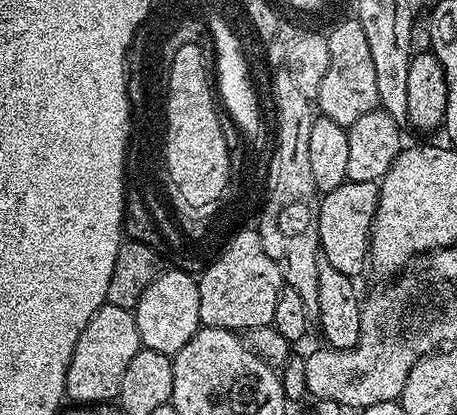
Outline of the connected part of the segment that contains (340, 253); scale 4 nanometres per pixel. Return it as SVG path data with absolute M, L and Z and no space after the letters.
M345 180L342 186L323 193L318 203L318 238L322 259L334 270L342 270L345 278L356 276L369 263L368 239L372 233L372 219L376 216L380 189L377 182Z

